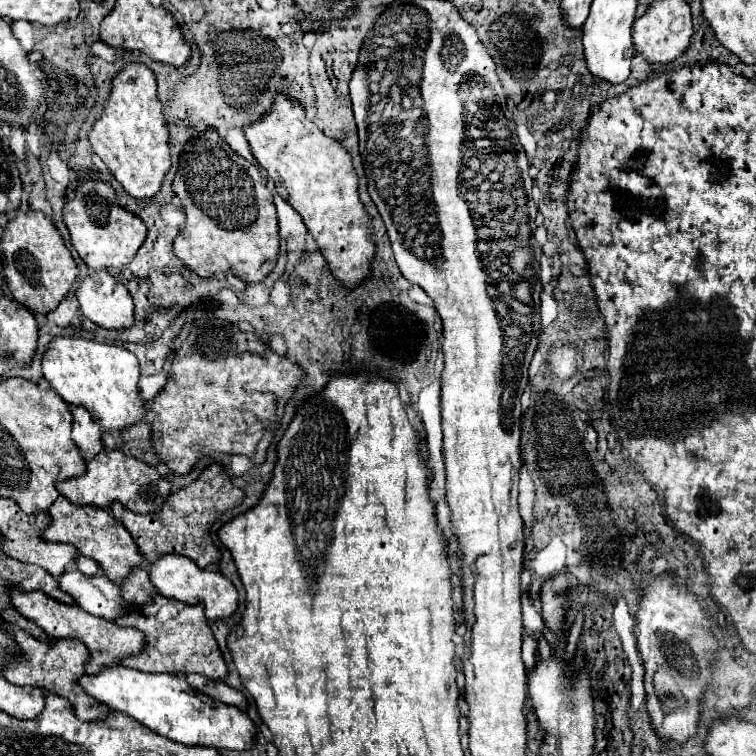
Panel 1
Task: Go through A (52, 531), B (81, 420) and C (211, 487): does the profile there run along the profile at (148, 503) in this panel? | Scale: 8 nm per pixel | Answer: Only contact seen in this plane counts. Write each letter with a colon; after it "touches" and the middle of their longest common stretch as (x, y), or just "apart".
A: touches (81, 504)
B: touches (95, 453)
C: touches (140, 513)

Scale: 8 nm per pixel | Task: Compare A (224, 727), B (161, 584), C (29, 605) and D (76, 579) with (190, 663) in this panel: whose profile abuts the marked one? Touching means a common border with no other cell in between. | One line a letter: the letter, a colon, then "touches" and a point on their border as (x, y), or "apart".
A: touches (146, 672)
B: touches (187, 603)
C: touches (135, 629)
D: touches (121, 615)

